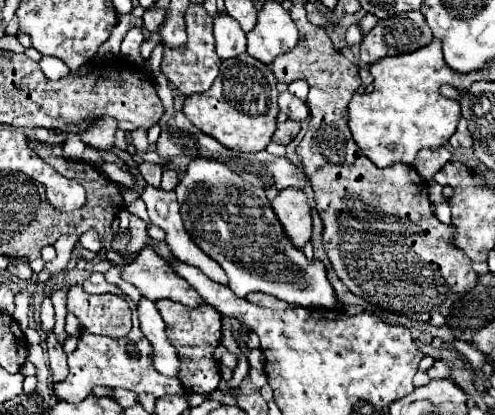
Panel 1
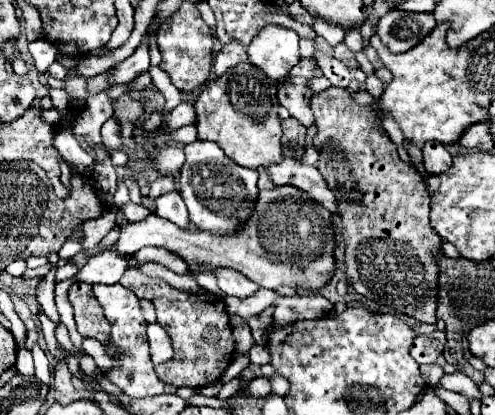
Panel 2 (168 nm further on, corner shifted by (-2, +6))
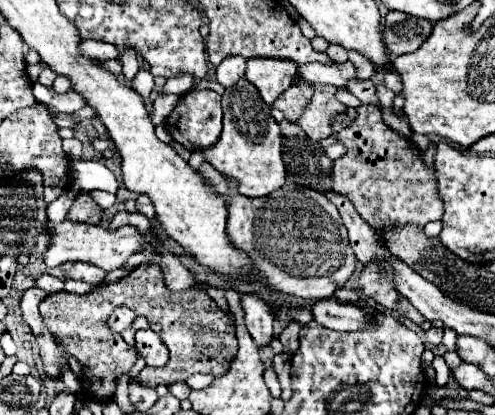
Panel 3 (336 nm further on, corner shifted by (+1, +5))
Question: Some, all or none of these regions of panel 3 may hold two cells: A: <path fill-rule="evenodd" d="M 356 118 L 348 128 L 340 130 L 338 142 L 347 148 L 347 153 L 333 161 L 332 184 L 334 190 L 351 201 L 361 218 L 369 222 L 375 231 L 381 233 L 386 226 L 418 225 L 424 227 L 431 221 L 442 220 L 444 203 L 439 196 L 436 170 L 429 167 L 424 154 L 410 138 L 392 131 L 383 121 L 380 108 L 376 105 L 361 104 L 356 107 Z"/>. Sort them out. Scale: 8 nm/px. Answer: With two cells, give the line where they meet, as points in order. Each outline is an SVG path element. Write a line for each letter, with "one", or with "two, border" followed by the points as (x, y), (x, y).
A: one

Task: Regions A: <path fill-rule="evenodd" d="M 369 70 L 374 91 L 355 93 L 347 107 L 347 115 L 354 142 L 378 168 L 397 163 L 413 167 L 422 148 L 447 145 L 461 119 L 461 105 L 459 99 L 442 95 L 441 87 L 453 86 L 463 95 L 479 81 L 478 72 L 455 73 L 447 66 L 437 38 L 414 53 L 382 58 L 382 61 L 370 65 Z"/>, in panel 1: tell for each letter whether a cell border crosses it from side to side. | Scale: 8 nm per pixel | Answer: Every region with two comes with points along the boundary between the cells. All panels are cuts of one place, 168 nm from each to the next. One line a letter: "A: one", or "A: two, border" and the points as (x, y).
A: one

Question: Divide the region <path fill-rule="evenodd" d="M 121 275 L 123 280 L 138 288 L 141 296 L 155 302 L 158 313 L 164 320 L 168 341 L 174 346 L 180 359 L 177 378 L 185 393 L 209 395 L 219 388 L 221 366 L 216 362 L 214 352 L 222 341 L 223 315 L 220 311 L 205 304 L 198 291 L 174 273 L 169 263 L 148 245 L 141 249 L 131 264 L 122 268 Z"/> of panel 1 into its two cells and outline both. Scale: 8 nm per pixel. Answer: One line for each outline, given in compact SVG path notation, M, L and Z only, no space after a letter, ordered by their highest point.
M148 245L131 264L122 268L121 275L123 280L138 288L141 296L152 302L167 299L193 308L204 303L198 291L174 273L169 263Z
M162 299L155 303L158 313L164 320L168 341L177 351L180 359L178 380L182 383L185 393L209 395L219 388L221 366L214 358L216 346L222 341L222 316L214 306L202 303L193 308L172 300Z

